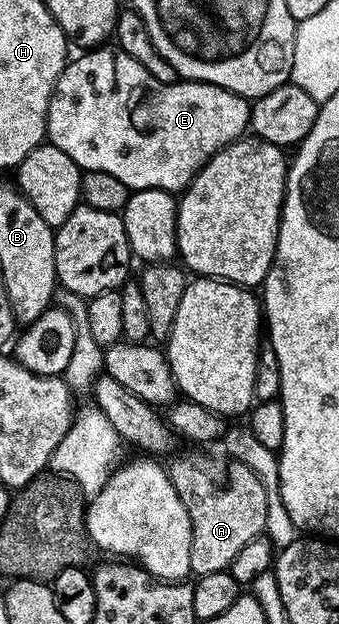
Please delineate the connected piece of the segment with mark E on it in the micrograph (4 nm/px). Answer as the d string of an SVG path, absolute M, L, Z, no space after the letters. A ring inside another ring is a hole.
M99 46L78 55L82 56L73 57L54 84L46 134L49 143L64 150L85 171L113 174L132 190L155 188L178 194L219 150L247 135L252 104L244 96L197 80L165 84L117 46Z

